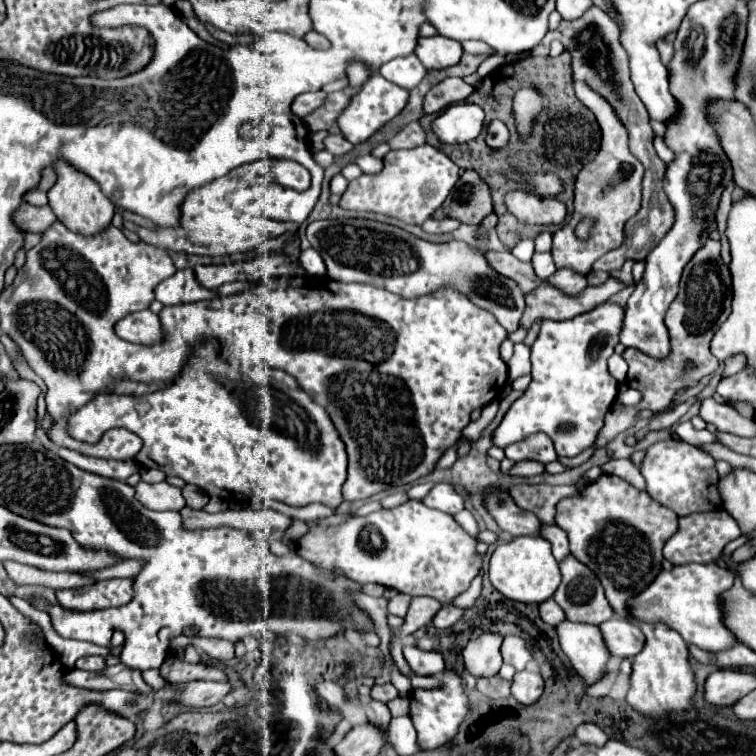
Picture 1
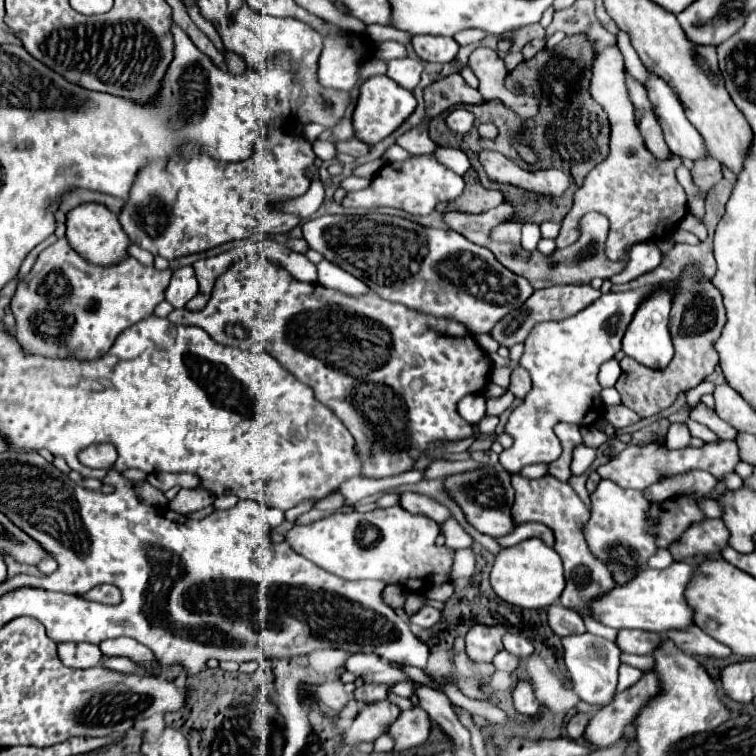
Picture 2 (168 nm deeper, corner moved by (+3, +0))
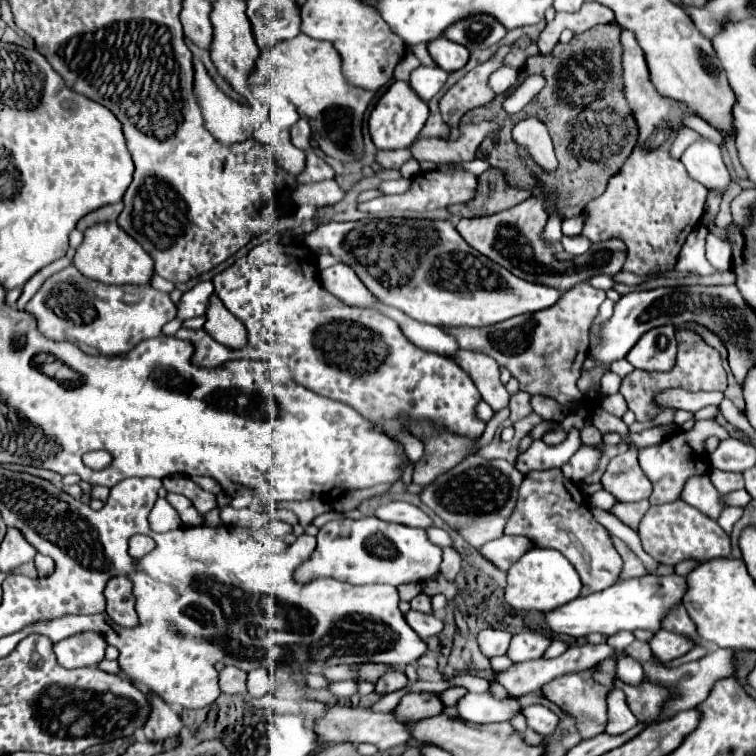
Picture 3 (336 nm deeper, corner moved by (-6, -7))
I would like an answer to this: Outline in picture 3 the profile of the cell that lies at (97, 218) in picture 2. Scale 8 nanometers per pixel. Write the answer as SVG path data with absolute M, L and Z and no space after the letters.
M96 223L84 231L84 241L76 249L74 265L78 271L90 279L102 281L106 285L122 285L122 283L148 283L154 273L154 263L150 255L138 245L136 239L130 239L118 223Z

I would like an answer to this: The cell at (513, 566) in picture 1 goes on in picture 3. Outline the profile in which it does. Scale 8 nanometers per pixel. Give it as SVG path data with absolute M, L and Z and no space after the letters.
M532 547L524 553L510 569L506 579L506 603L520 611L540 611L548 613L554 611L580 595L580 577L576 569L554 549Z

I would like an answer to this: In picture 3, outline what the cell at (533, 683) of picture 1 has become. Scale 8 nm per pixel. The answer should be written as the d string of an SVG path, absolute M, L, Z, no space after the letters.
M530 705L522 713L526 717L528 727L534 729L536 733L540 733L540 735L546 735L546 737L552 735L554 729L556 729L556 725L558 725L558 715L552 713L544 705Z

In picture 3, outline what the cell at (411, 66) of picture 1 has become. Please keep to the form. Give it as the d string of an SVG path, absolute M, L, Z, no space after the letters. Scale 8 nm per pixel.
M420 65L410 73L408 83L418 93L418 97L422 101L430 101L440 91L446 77L448 77L448 73L442 71L440 67L424 67L424 65Z

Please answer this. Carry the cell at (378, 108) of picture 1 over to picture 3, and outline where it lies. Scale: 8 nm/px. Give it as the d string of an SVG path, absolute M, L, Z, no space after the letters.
M394 81L372 109L368 119L368 131L378 150L408 148L422 131L426 119L428 119L428 105L414 93L414 89L406 81Z

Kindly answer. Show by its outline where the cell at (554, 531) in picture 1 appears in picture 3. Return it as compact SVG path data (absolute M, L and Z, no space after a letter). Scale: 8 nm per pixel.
M502 535L500 539L494 539L486 545L480 547L482 555L486 559L490 559L496 567L500 569L508 569L510 565L516 563L518 557L522 557L528 549L532 549L534 543L530 539L524 537L512 537L512 535Z

